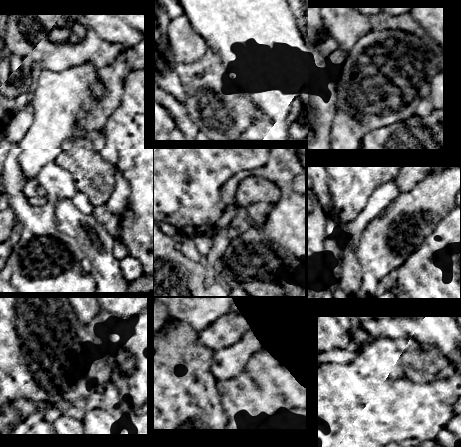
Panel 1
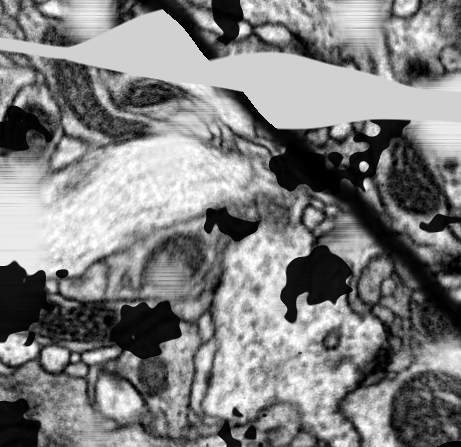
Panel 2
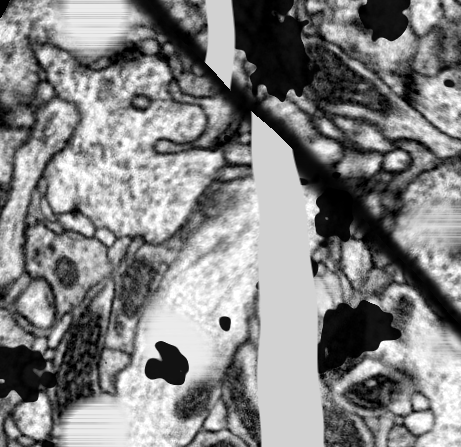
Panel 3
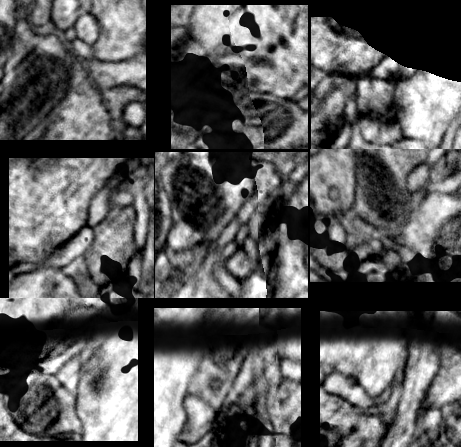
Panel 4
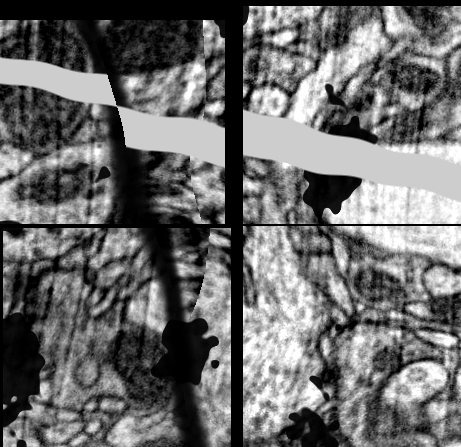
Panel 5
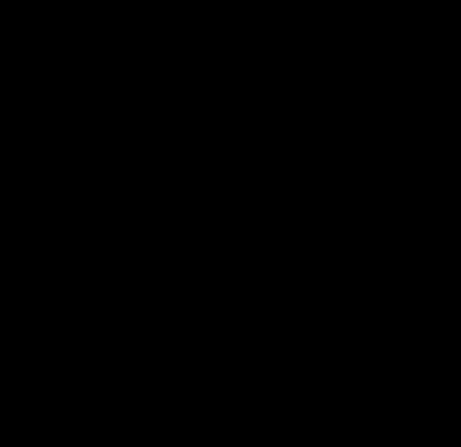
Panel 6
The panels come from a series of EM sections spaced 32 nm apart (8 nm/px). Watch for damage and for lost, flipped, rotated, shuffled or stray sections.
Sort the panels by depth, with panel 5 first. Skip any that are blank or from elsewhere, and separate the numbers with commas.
5, 1, 2, 4, 3

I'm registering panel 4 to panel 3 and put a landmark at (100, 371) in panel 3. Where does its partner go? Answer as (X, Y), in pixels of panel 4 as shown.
(203, 432)

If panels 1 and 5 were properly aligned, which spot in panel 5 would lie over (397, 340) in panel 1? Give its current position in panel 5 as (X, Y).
(324, 289)

